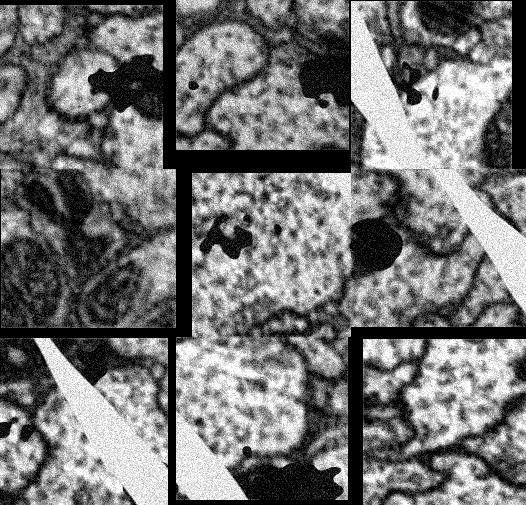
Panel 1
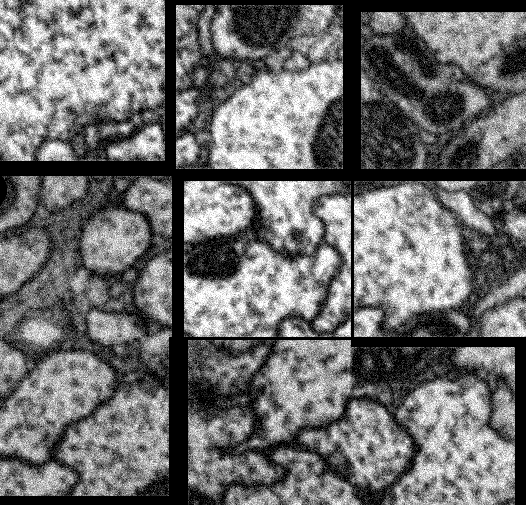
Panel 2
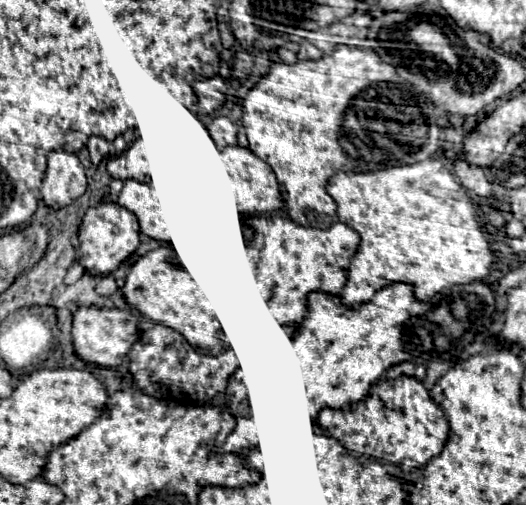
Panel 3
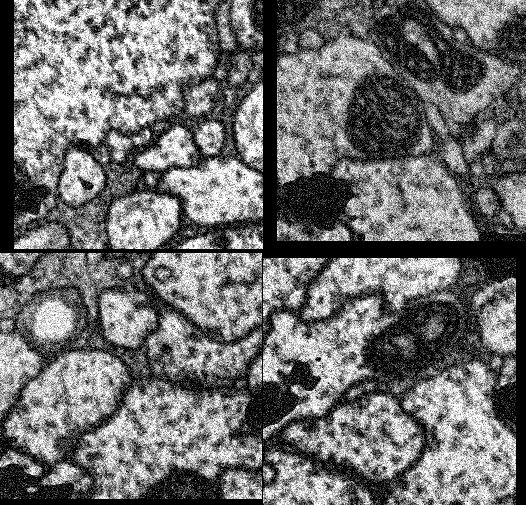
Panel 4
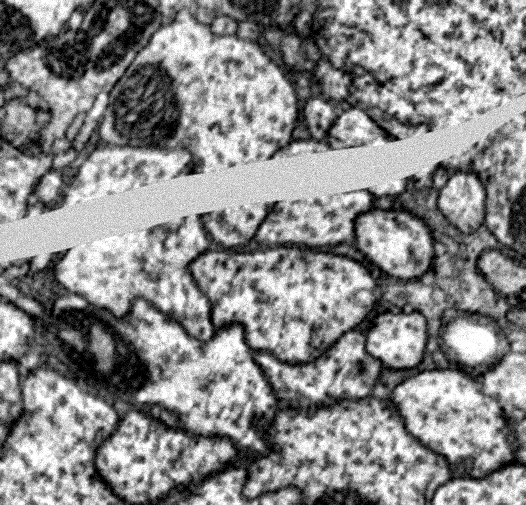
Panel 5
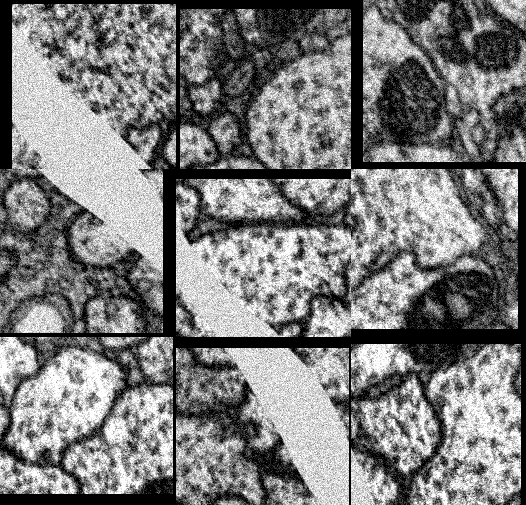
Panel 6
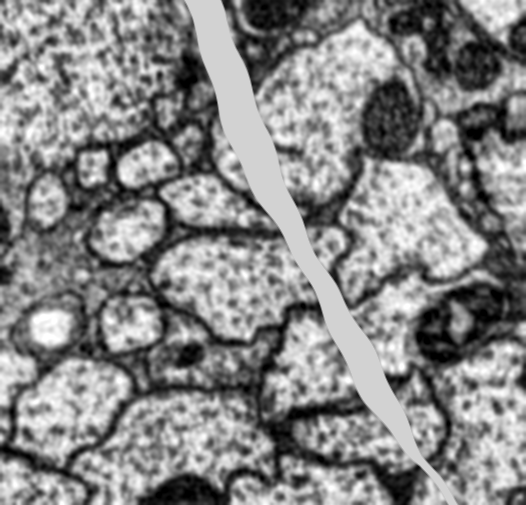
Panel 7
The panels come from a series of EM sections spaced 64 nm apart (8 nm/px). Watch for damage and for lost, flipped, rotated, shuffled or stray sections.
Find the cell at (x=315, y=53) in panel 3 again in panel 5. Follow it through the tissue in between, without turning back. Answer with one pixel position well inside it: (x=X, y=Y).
(x=226, y=26)

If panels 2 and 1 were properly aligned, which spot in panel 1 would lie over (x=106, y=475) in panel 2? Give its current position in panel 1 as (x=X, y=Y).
(x=266, y=142)

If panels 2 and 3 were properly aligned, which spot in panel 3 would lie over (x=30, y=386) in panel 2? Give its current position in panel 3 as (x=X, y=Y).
(x=10, y=406)

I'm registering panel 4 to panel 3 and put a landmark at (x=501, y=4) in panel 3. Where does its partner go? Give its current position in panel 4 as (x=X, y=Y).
(x=477, y=7)

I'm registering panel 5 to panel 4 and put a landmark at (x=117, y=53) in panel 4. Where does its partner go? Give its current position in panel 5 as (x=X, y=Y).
(x=418, y=48)

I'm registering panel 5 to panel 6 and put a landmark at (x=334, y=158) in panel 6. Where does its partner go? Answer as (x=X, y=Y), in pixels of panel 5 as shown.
(x=210, y=146)

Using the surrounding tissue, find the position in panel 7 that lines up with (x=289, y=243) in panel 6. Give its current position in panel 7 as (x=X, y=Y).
(x=261, y=252)

